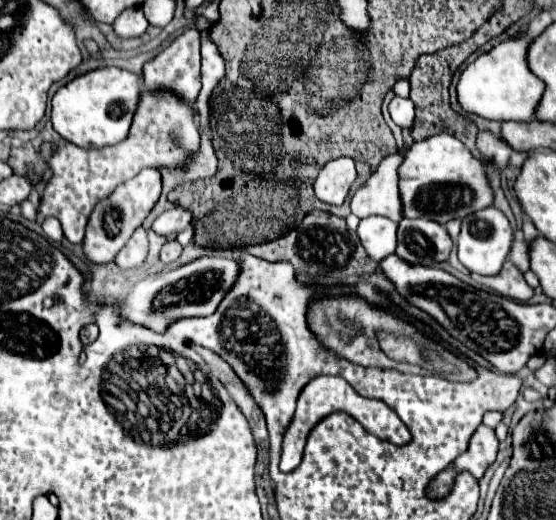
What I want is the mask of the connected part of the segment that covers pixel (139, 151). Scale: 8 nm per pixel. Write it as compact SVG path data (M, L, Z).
M145 91L125 141L103 149L81 149L71 143L65 143L57 151L53 149L55 145L49 143L43 143L41 147L41 157L53 169L53 179L43 191L37 221L43 221L49 215L57 217L65 237L71 243L81 243L89 213L97 201L109 197L123 179L135 177L143 167L183 167L187 157L199 149L199 133L193 123L193 107L183 105L183 101L171 93Z

